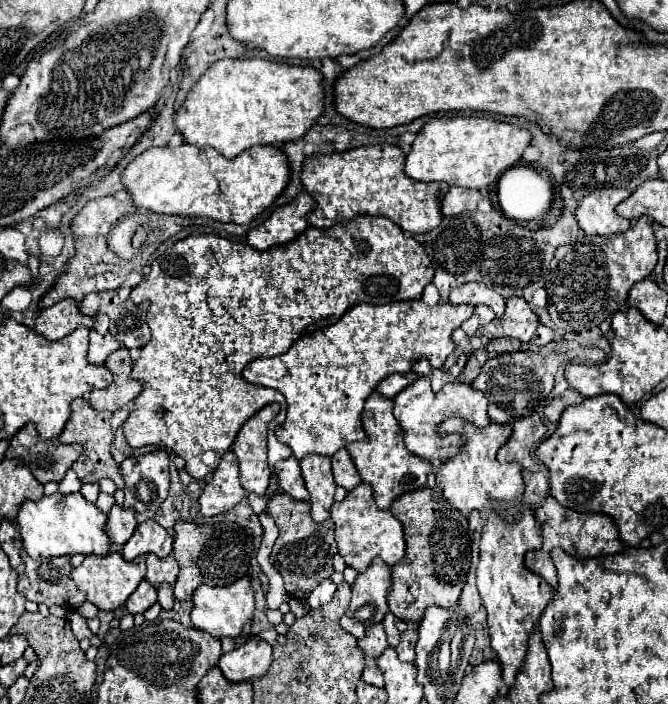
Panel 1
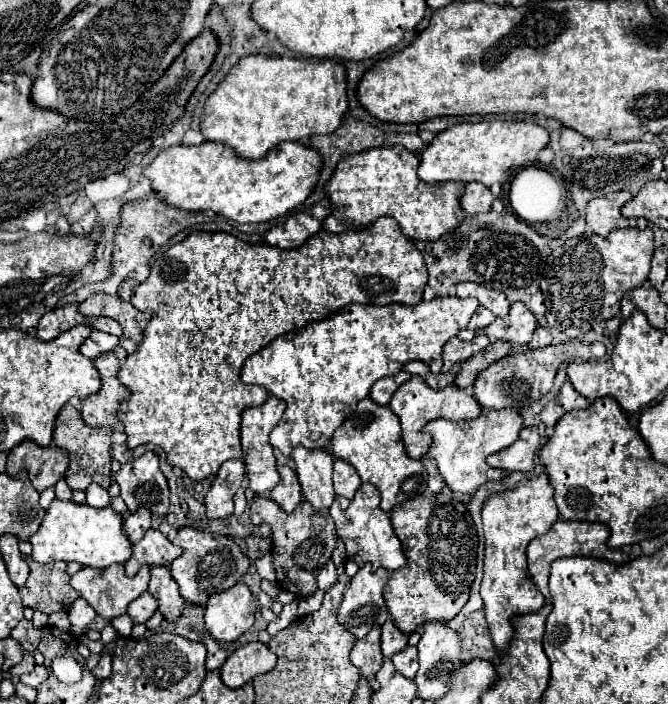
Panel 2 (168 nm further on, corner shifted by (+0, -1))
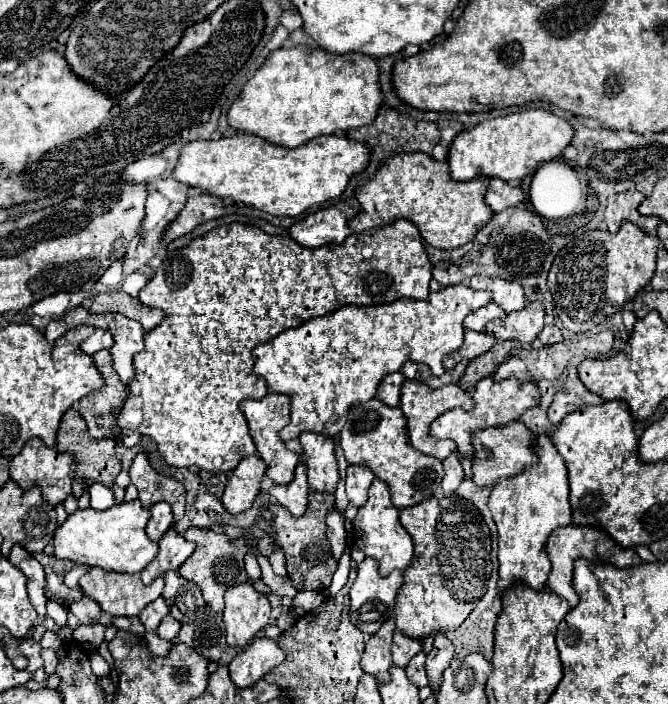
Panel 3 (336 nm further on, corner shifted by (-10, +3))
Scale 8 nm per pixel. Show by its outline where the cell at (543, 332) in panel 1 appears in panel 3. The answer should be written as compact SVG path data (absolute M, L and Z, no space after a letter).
M550 324L550 326L544 326L544 330L538 334L538 340L540 340L544 346L550 346L550 344L562 342L562 332L560 332L558 326Z

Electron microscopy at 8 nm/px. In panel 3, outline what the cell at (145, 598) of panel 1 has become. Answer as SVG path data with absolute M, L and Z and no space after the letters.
M160 596L158 600L150 602L150 604L140 612L138 618L140 618L142 624L146 626L146 630L156 630L158 624L160 624L160 620L162 620L166 614L168 614L168 606L166 606L166 600Z

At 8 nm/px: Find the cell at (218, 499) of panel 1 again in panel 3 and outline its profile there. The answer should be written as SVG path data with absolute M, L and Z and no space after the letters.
M246 456L232 470L226 490L222 494L222 506L230 514L246 512L260 492L260 480L266 472L266 464L258 456Z

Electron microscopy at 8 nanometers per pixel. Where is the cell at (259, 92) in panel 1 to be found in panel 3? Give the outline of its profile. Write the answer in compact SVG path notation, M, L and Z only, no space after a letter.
M294 46L294 48L278 48L268 54L266 62L244 84L242 92L230 106L228 122L232 128L264 138L270 144L284 148L298 148L316 136L346 132L370 124L380 104L382 96L378 86L378 66L374 58L362 54L336 56L320 48L312 50L310 46Z

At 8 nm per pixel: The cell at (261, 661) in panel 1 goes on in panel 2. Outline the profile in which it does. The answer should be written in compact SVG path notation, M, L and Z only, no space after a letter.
M248 642L232 652L220 668L220 678L228 688L240 688L276 666L276 654L262 642Z

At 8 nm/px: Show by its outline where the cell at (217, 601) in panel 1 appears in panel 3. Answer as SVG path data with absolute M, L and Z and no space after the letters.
M252 582L238 584L226 590L226 608L224 608L224 628L226 642L230 646L246 646L254 636L268 626L270 620L270 602L264 594L256 592Z

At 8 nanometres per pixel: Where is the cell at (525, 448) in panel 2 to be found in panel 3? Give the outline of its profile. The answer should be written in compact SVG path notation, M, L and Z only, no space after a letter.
M510 422L508 426L494 426L494 428L486 428L486 430L478 430L474 434L474 448L476 448L476 462L472 462L472 472L474 472L474 482L478 486L488 486L488 484L496 484L498 480L506 480L512 478L516 474L520 474L524 468L536 464L536 434L530 432L530 428L524 422Z

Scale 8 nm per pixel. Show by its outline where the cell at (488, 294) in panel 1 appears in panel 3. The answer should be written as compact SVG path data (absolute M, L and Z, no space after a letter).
M474 276L470 288L474 290L490 290L494 296L494 302L508 314L514 310L522 310L526 306L522 286L516 282L508 282L502 278L486 278L486 276Z

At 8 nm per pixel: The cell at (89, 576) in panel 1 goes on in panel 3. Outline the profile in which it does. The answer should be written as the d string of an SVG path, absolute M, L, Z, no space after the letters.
M88 568L88 572L80 578L80 588L84 590L86 596L94 598L100 608L112 616L138 616L140 610L150 604L152 600L156 600L162 594L164 588L164 580L162 576L158 576L152 584L144 586L138 574L116 574L116 572L108 572L102 568Z

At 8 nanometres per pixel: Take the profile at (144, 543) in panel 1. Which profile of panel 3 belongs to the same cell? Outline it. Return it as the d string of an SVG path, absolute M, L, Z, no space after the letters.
M172 528L158 540L158 556L140 572L140 578L144 584L150 584L156 576L178 570L180 564L186 562L186 558L194 552L194 542L184 540L180 534L176 534Z

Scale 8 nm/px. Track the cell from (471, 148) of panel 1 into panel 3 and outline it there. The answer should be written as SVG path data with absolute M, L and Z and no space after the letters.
M522 110L522 112L514 112L510 116L504 116L504 118L494 118L494 120L486 120L486 122L480 122L478 126L474 128L468 128L468 130L462 130L450 144L450 150L448 150L448 172L454 180L472 180L476 176L496 176L496 178L502 178L502 180L522 180L524 176L528 174L534 174L538 166L542 166L544 162L550 162L552 158L556 158L572 140L574 136L574 128L554 116L552 112L546 112L546 110Z

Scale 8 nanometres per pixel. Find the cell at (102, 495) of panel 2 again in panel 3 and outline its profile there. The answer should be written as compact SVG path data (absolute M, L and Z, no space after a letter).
M94 482L90 486L90 506L92 508L98 508L98 510L104 510L104 508L110 508L116 504L116 498L112 494L112 490L100 482Z

